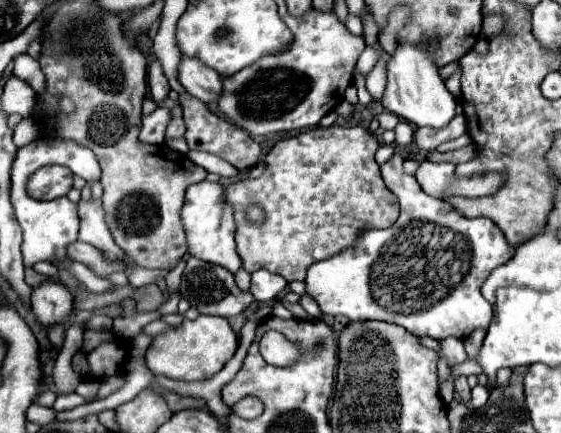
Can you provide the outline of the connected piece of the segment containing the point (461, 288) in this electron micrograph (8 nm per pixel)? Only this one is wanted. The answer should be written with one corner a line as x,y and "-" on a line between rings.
392,155
380,169
386,187
400,197
400,217
386,231
372,231
360,237
360,241
318,263
308,267
305,278
306,293
320,305
324,315
344,315
350,321
386,321
404,327
412,335
430,335
442,341
444,337
468,337
476,327
488,329
492,321
492,305
482,297
480,287
498,265
508,263
516,249
506,241
498,225
486,217
464,217
458,209
442,199
426,195
416,177
404,173
404,157

